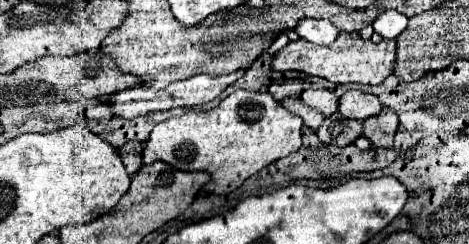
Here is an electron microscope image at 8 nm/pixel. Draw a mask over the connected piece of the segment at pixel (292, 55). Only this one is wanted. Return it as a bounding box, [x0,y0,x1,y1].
[270,32,396,84]

